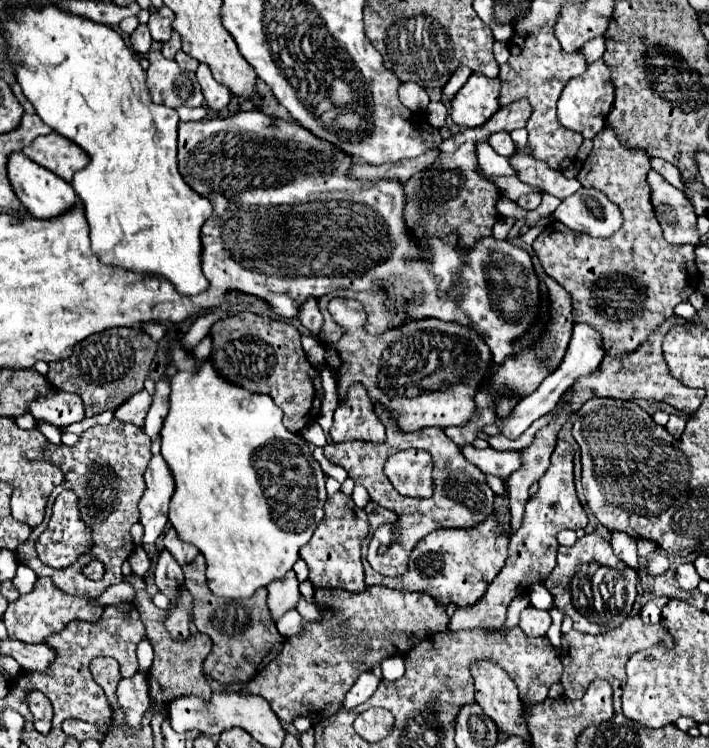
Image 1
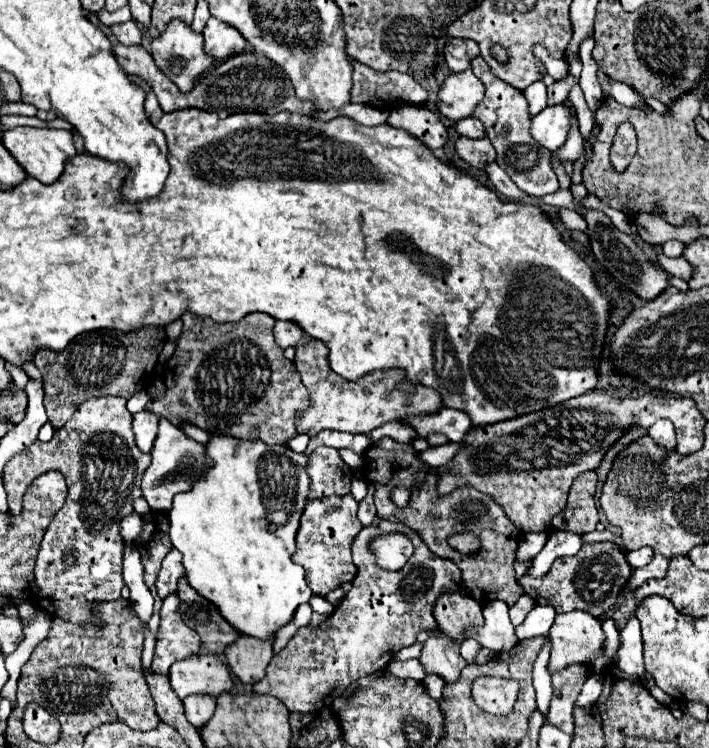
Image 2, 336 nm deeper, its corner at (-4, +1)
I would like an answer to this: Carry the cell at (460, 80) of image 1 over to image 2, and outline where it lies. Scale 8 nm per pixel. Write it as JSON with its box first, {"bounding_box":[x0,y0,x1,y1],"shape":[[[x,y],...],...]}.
{"bounding_box":[443,38,479,72],"shape":[[[453,38],[451,42],[445,44],[443,56],[451,72],[463,72],[471,68],[471,60],[479,56],[479,46],[473,40]]]}

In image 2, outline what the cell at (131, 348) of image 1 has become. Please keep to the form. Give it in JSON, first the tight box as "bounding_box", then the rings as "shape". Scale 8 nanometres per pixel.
{"bounding_box":[35,326,167,430],"shape":[[[147,326],[133,332],[119,330],[93,330],[79,334],[63,352],[51,352],[51,348],[39,348],[35,352],[35,366],[43,374],[45,384],[45,410],[49,422],[57,430],[63,426],[87,398],[95,396],[121,396],[129,400],[133,392],[147,390],[153,380],[153,370],[163,350],[167,336],[161,326]]]}

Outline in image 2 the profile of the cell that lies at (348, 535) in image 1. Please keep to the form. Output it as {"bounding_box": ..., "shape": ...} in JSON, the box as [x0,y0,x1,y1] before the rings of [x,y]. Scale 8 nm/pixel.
{"bounding_box":[293,496,361,596],"shape":[[[329,496],[323,500],[307,502],[303,516],[299,520],[297,532],[297,552],[293,554],[293,562],[305,568],[307,586],[317,596],[327,596],[331,590],[339,588],[345,582],[355,578],[355,564],[351,560],[351,546],[355,534],[361,532],[361,522],[357,520],[357,500],[347,496]]]}

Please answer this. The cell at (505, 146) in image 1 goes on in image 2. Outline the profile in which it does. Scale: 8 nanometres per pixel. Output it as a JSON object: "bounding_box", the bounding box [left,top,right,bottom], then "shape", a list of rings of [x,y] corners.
{"bounding_box":[455,118,485,138],"shape":[[[463,118],[459,122],[455,122],[455,130],[459,136],[467,136],[467,138],[481,138],[485,136],[483,124],[477,118]]]}

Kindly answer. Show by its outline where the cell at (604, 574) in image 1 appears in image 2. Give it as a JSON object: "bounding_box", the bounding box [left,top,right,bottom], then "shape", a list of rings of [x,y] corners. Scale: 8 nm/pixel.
{"bounding_box":[517,542,631,618],"shape":[[[595,542],[583,544],[581,550],[571,558],[557,558],[543,578],[521,576],[517,582],[533,598],[545,598],[557,610],[557,614],[585,610],[591,616],[601,618],[615,608],[619,592],[629,576],[631,568],[627,566],[625,554],[611,542]]]}

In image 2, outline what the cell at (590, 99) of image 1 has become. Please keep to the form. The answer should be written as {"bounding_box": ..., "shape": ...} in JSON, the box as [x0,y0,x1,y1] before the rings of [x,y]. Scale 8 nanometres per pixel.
{"bounding_box":[531,106,569,152],"shape":[[[547,106],[531,120],[531,136],[537,144],[547,148],[549,152],[555,152],[565,144],[569,134],[569,108],[559,106]]]}

